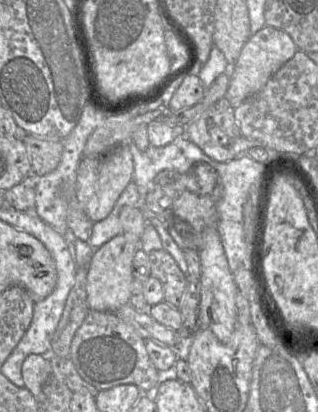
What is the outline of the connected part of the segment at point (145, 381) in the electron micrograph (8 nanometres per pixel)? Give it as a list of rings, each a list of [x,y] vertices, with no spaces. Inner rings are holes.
[[[90,310],[72,340],[70,357],[83,380],[100,391],[132,384],[145,394],[157,387],[159,372],[148,356],[145,343],[116,313]]]

